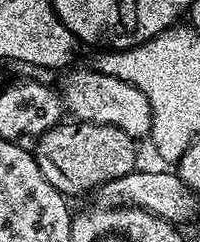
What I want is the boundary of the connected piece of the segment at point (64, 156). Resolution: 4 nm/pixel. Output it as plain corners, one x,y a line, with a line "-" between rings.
59,122
37,137
38,144
32,153
44,178
66,198
78,196
81,192
93,193
103,184
124,174
135,171
138,152
134,149
135,137
124,134
111,124
88,124
85,122

